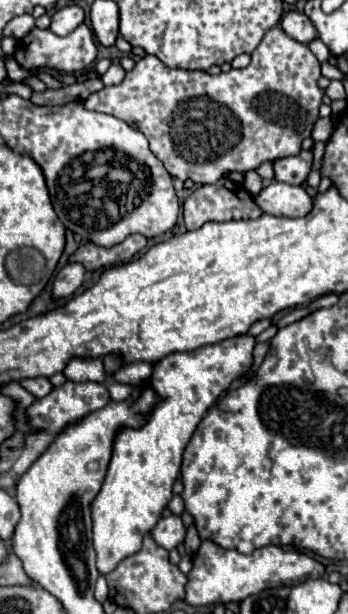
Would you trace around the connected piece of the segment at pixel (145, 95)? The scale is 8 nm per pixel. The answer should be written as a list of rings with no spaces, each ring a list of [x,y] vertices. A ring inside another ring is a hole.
[[[274,27],[270,29],[264,39],[260,41],[260,45],[254,49],[252,53],[252,63],[246,67],[246,69],[230,69],[228,73],[220,73],[220,75],[208,75],[204,71],[188,71],[188,69],[170,69],[166,67],[158,57],[154,55],[146,55],[142,57],[136,67],[132,71],[126,73],[126,79],[120,83],[120,85],[112,85],[112,87],[104,87],[102,91],[98,93],[92,93],[86,101],[84,101],[84,107],[86,109],[92,109],[92,111],[100,111],[100,113],[108,113],[108,115],[114,115],[118,117],[120,121],[126,121],[128,125],[138,125],[138,129],[146,135],[146,139],[150,141],[150,149],[152,153],[164,163],[164,167],[168,169],[168,173],[172,177],[178,177],[182,181],[186,179],[192,179],[194,183],[216,183],[220,177],[224,177],[226,173],[232,173],[232,171],[240,171],[240,173],[246,173],[250,169],[256,169],[260,167],[264,161],[276,161],[276,159],[282,159],[282,157],[290,157],[290,155],[296,155],[302,151],[302,141],[306,137],[310,137],[312,129],[314,129],[314,123],[316,123],[316,117],[318,117],[318,109],[322,105],[322,97],[324,97],[324,91],[318,87],[318,79],[320,79],[320,63],[318,59],[312,55],[312,51],[308,49],[308,45],[304,43],[298,43],[294,39],[290,39],[280,27]]]

